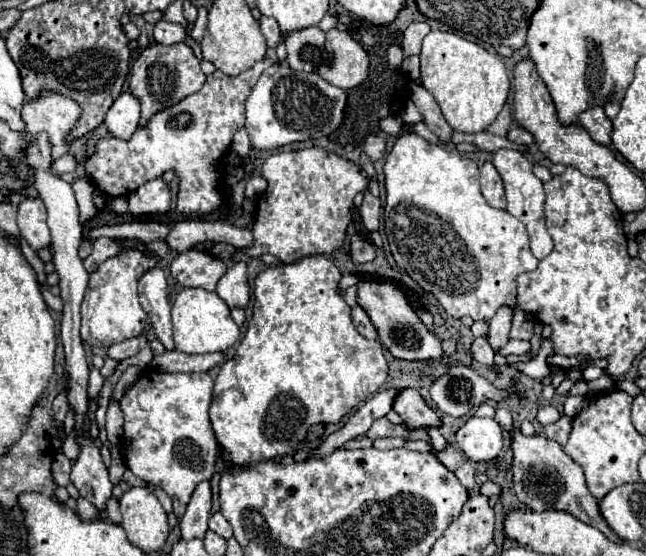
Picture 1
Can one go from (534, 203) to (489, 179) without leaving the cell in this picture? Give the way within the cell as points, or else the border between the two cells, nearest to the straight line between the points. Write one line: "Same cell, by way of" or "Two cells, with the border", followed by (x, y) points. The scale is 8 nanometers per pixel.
Two cells, with the border (490, 158), (491, 162), (494, 164), (494, 167), (496, 168), (496, 171), (498, 171), (503, 181), (505, 196), (507, 199), (506, 210)

